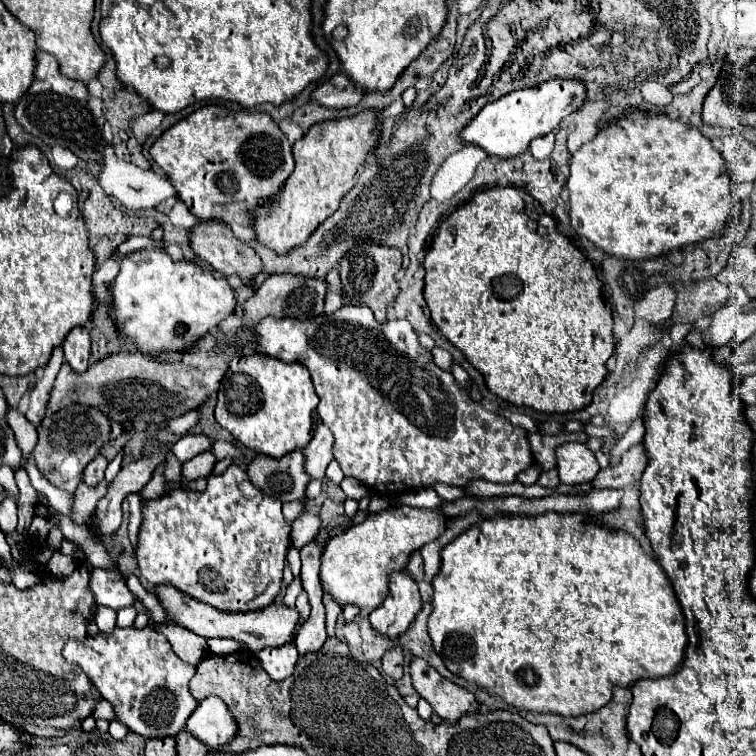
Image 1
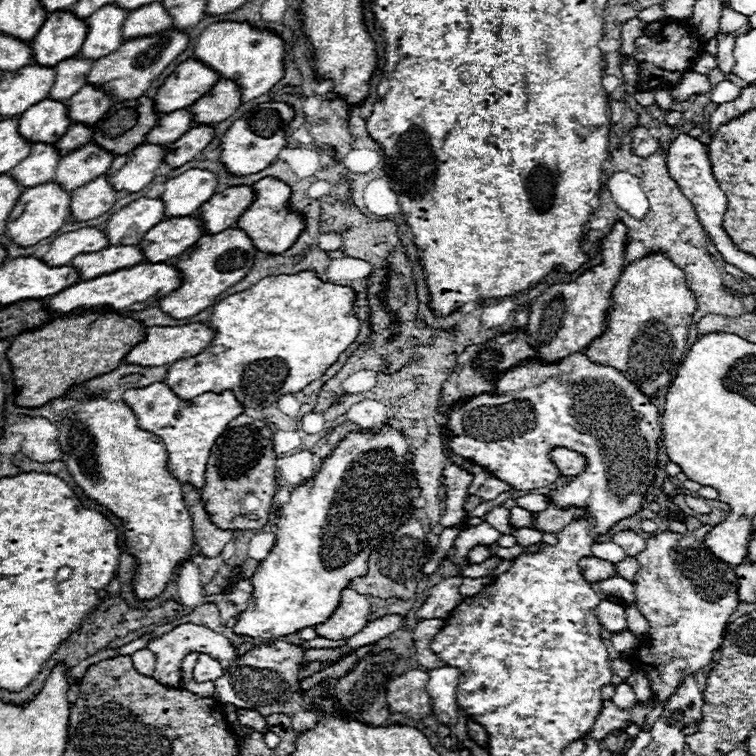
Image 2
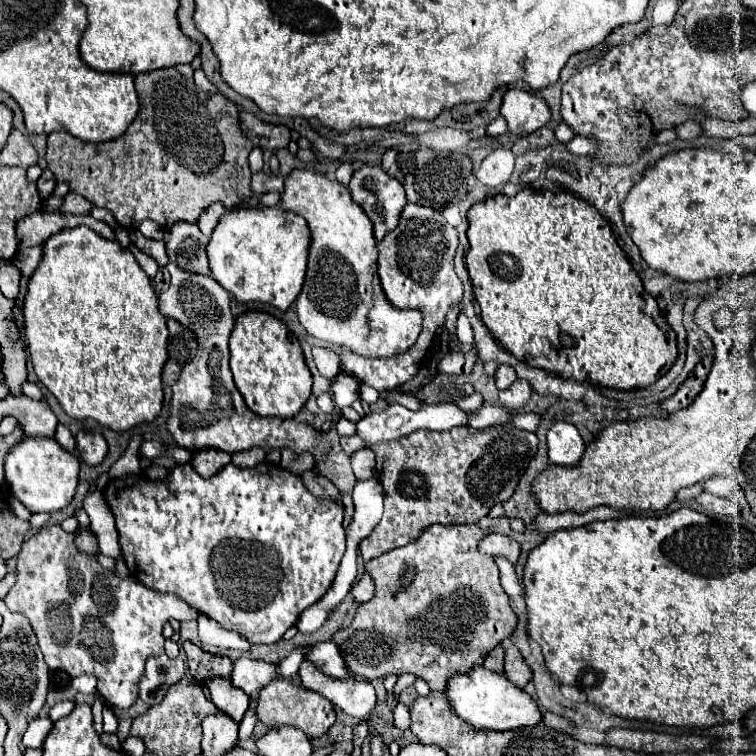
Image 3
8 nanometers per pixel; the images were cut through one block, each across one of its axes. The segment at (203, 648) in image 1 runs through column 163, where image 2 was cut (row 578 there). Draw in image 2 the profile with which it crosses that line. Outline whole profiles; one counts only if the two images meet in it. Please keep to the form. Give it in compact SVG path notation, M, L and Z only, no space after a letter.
M624 558L624 560L620 560L620 562L616 562L614 564L616 566L616 574L618 576L622 576L622 578L626 578L626 580L634 580L634 576L636 576L636 570L638 570L638 562L636 562L636 558Z

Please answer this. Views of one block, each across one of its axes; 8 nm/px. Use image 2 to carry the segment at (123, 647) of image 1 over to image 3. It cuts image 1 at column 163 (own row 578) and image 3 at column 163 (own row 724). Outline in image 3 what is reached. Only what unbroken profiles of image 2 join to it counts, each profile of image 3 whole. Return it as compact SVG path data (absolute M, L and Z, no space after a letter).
M44 526L36 534L24 540L18 554L16 584L6 594L4 602L12 612L22 612L30 618L44 662L50 670L64 670L70 676L92 674L98 678L98 692L106 704L116 708L130 708L138 698L138 680L144 672L146 658L152 654L164 654L162 628L170 619L196 620L200 612L174 594L162 594L146 588L132 576L118 578L114 572L102 568L96 554L80 552L74 544L76 534L64 532L60 526Z

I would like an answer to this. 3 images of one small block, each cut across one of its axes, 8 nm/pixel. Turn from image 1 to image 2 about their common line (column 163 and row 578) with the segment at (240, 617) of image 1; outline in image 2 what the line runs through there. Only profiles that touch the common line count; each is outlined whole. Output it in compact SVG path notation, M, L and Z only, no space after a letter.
M588 556L588 558L582 558L578 564L580 564L582 576L588 582L600 582L600 580L606 580L610 576L616 576L616 568L608 560L600 560L600 558Z

